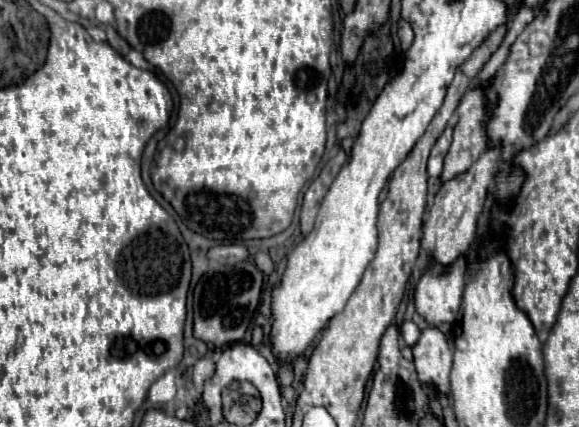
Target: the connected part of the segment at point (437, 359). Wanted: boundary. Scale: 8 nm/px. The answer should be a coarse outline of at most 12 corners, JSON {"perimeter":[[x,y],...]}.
{"perimeter":[[437,326],[421,330],[413,362],[421,382],[449,394],[453,352]]}

